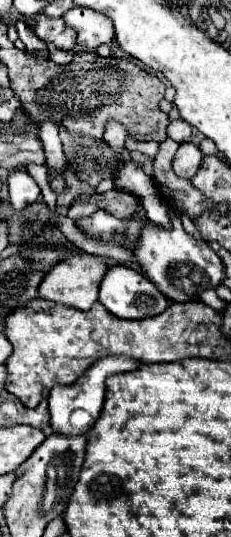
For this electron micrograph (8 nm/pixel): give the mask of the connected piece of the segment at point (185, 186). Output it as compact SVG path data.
M170 137L160 143L160 151L154 157L154 181L160 189L160 193L164 195L166 203L172 209L176 209L176 211L186 211L188 209L190 217L194 219L196 215L210 209L212 205L206 201L206 197L198 189L192 187L190 181L184 181L184 179L174 175L170 163L172 163L172 157L174 157L178 145L180 143L176 143Z

